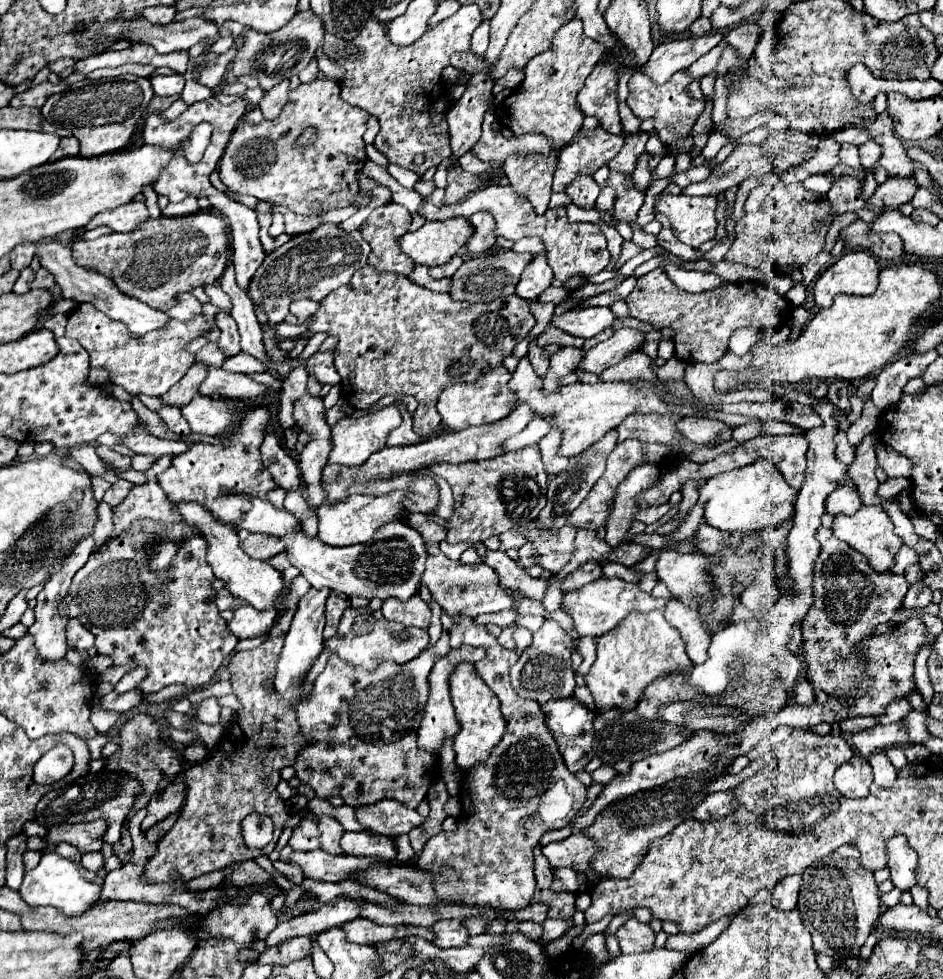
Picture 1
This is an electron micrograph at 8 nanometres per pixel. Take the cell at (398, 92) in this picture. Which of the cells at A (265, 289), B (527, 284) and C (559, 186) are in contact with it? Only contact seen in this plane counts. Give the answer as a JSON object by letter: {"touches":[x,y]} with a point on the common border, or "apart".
{"A":"apart","B":"apart","C":"apart"}

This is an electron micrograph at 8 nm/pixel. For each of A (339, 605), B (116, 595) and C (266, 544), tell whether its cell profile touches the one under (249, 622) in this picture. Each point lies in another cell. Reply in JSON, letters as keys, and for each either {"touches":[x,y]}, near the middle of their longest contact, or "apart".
{"A":"apart","B":{"touches":[231,631]},"C":"apart"}

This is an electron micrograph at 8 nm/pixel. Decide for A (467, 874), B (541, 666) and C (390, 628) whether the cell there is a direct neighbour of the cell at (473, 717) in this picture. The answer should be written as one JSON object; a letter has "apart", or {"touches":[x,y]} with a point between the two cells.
{"A":{"touches":[500,713]},"B":"apart","C":"apart"}

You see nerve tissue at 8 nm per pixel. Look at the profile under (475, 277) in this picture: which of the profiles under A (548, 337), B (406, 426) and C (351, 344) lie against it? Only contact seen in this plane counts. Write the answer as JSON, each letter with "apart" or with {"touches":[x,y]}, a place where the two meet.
{"A":"apart","B":"apart","C":{"touches":[479,301]}}

